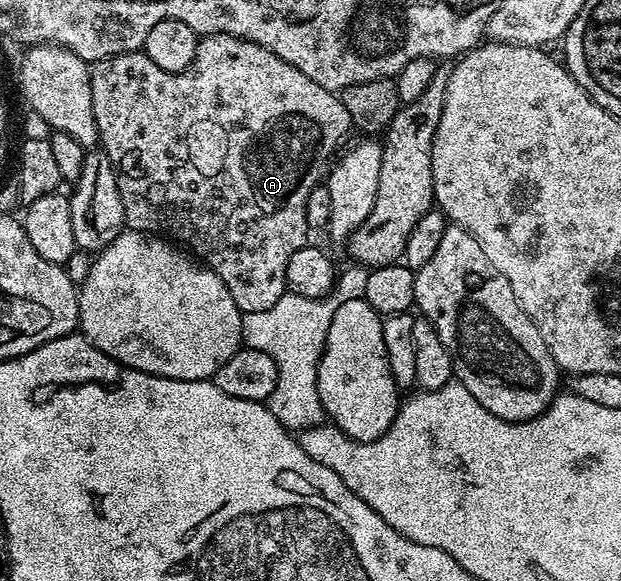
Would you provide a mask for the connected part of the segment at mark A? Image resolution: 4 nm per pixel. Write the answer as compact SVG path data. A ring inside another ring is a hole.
M230 34L199 37L194 62L190 62L190 66L181 72L162 70L162 66L150 62L143 50L121 56L107 56L104 60L95 61L90 71L94 122L100 135L98 144L110 158L116 171L118 194L122 194L125 225L134 232L147 232L181 245L189 244L184 246L191 249L214 274L218 274L222 282L226 282L230 298L234 298L241 313L270 310L270 306L274 306L274 302L278 302L286 294L286 262L290 262L290 257L306 244L304 232L309 231L306 222L306 198L310 198L310 190L314 190L321 183L330 161L337 155L336 147L343 142L344 135L353 131L351 116L346 112L341 97L318 86L318 82L306 78L306 74L290 66L290 62L282 62L282 58L266 50L266 46L258 46Z

